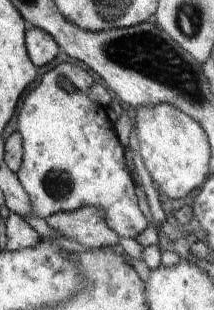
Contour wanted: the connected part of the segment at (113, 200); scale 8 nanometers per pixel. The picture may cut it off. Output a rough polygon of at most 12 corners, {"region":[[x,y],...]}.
{"region":[[58,64],[18,112],[17,177],[34,216],[97,206],[116,234],[148,228],[124,147]]}

